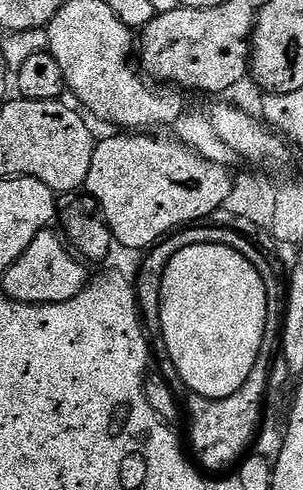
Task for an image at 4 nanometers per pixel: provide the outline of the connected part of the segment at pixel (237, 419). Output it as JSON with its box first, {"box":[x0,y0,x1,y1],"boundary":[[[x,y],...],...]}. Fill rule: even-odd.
{"box":[183,397,263,472],"boundary":[[[189,397],[186,403],[184,400],[183,411],[193,418],[189,423],[188,450],[191,455],[193,450],[192,458],[196,466],[206,472],[236,468],[250,450],[249,442],[256,437],[257,426],[263,420],[263,413],[257,410],[257,403],[222,403],[220,399],[210,402],[208,399]]]}

